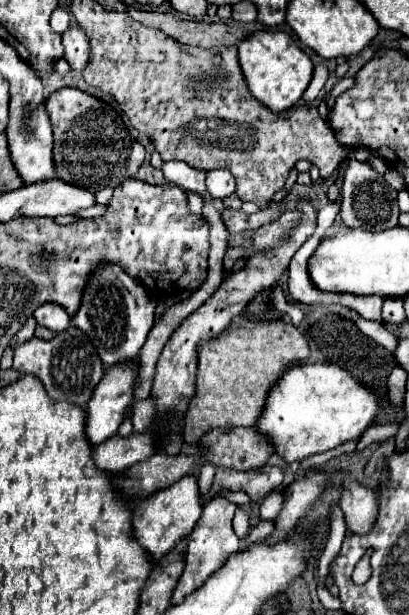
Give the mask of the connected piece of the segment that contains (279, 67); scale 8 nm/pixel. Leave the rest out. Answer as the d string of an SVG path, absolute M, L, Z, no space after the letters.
M253 32L239 42L239 64L245 72L251 94L273 112L281 112L297 104L313 76L311 58L295 44L287 32Z

